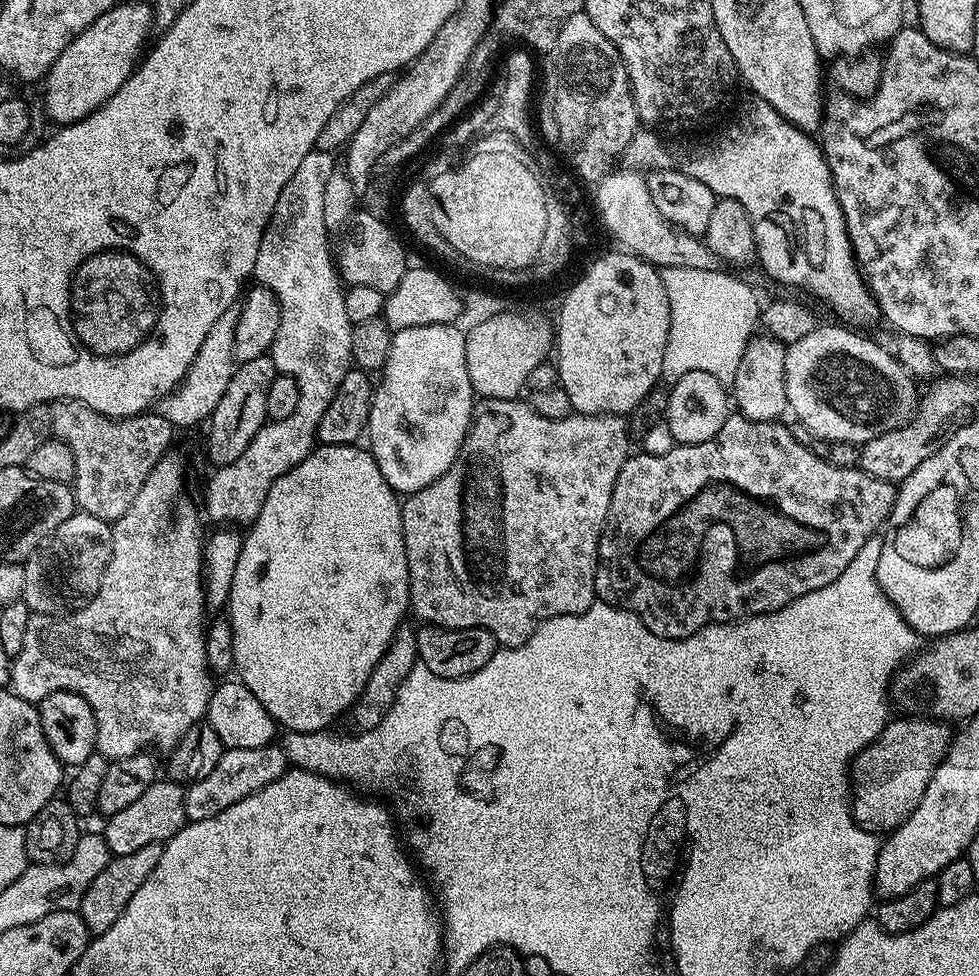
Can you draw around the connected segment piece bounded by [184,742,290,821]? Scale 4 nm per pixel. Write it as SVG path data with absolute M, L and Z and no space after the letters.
M273 742L266 746L254 746L254 750L241 748L225 748L218 758L218 766L206 774L198 782L187 785L184 793L184 814L189 821L214 818L214 814L222 814L222 810L230 810L234 802L242 802L250 794L262 790L262 786L270 786L284 772L289 771L290 765L283 747Z

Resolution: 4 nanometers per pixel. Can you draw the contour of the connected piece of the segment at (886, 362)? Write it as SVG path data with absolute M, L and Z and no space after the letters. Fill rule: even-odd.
M836 324L818 326L806 338L798 338L798 342L787 345L785 354L785 388L788 408L791 415L794 414L804 423L804 428L812 436L817 436L820 440L833 440L836 444L853 444L859 446L886 434L890 430L898 430L904 427L913 416L916 415L918 407L918 391L916 392L917 381L908 375L908 371L886 351L883 343L867 340L864 336L859 336L856 332L851 332L848 328L839 328Z

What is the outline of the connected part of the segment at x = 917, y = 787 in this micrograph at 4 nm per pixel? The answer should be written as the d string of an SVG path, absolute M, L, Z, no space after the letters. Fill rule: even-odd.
M931 718L889 719L879 740L867 744L856 755L850 769L852 817L862 830L877 834L892 832L914 814L934 770L942 762L952 743L953 729L945 721Z

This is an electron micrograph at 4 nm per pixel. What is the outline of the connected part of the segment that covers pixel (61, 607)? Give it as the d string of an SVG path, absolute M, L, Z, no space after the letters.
M79 510L72 513L70 518L66 518L59 526L52 531L52 535L28 555L28 559L24 561L24 577L26 583L22 585L24 591L23 600L26 602L28 611L41 616L55 616L57 614L67 614L76 611L78 608L84 608L94 598L94 594L98 594L98 586L102 586L102 574L106 574L106 566L110 562L110 554L112 553L112 524L102 518L94 518L94 514L86 514Z

